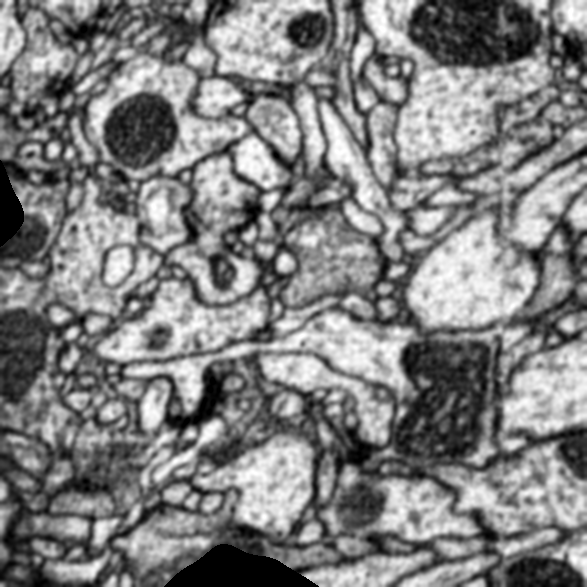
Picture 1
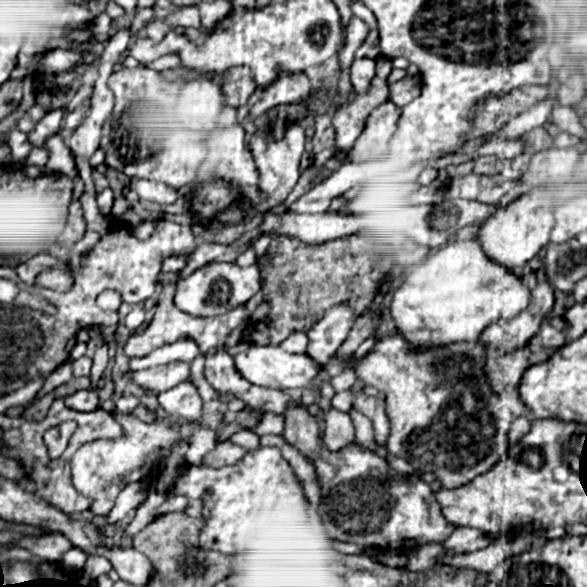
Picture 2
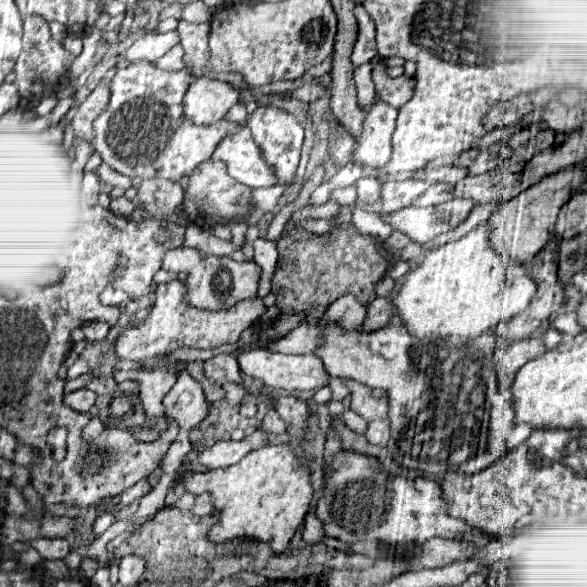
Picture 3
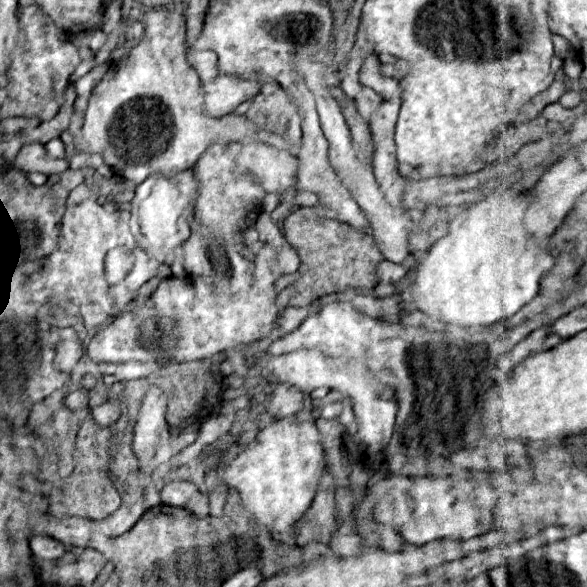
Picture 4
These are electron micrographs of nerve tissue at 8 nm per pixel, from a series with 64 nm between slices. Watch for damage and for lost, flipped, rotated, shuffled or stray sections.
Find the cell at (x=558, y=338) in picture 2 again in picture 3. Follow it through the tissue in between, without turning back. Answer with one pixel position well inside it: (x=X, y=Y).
(x=552, y=338)

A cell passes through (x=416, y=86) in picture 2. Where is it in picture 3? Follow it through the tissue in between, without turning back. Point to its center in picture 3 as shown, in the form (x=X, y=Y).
(x=396, y=92)

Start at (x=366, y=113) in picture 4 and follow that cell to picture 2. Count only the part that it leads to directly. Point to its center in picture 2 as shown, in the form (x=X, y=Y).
(x=363, y=69)

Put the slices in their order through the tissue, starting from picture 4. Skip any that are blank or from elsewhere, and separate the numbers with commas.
4, 1, 3, 2

